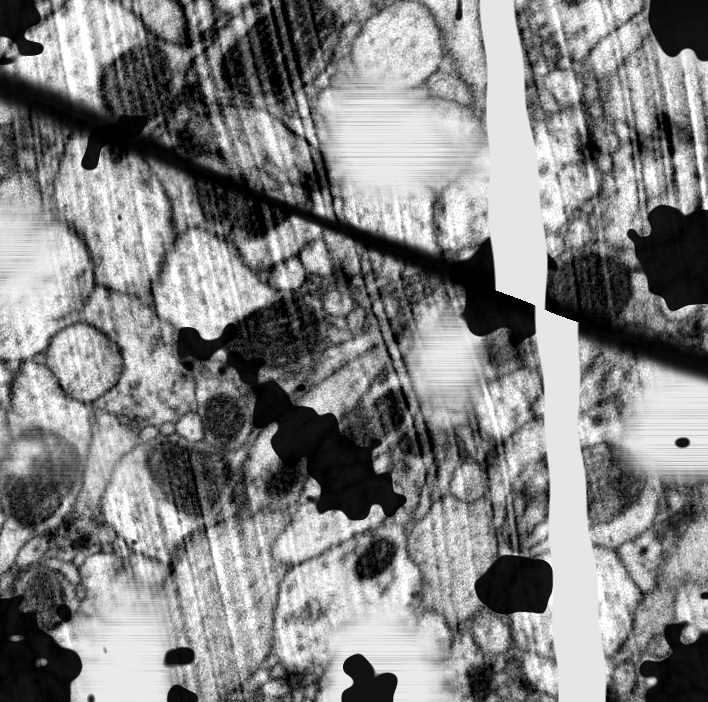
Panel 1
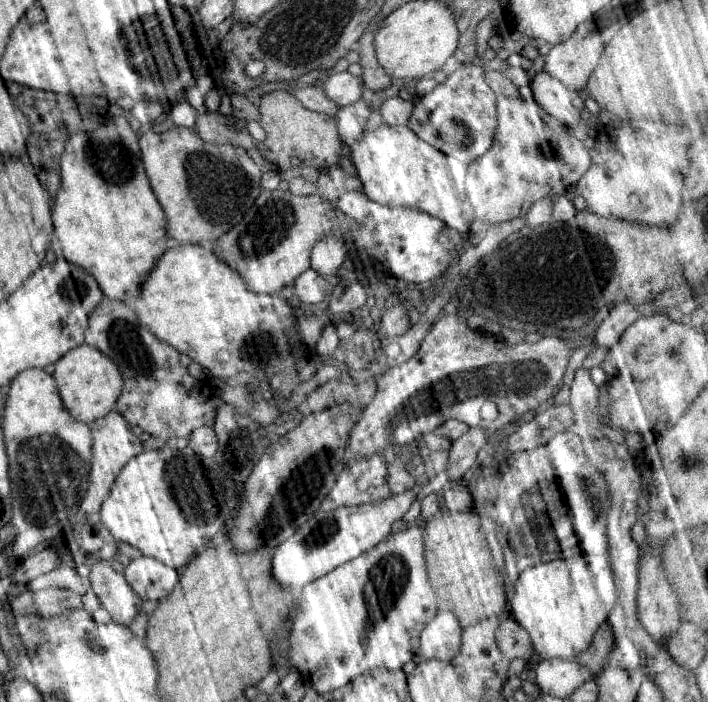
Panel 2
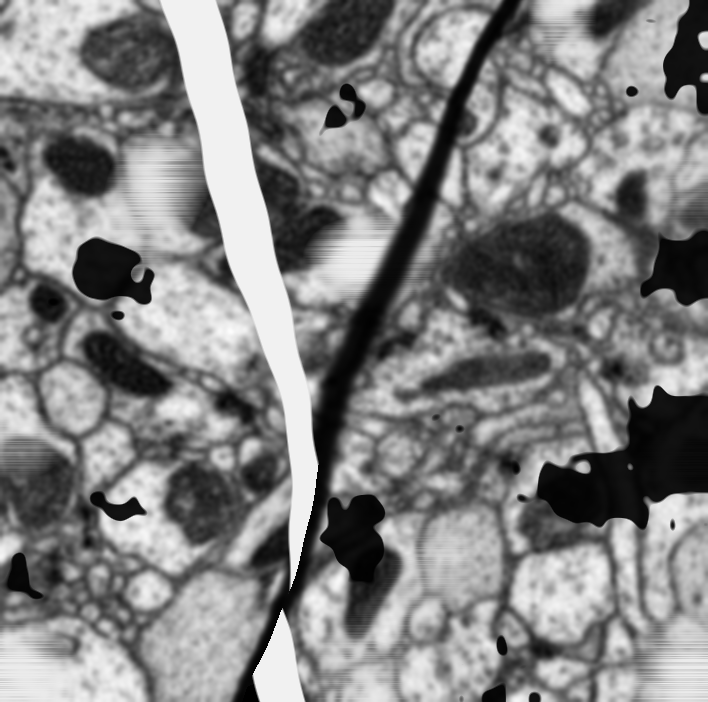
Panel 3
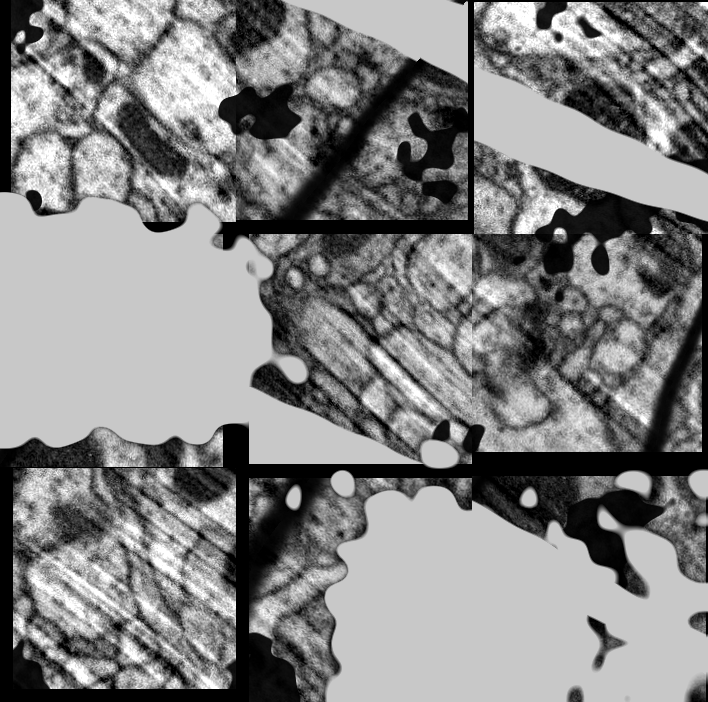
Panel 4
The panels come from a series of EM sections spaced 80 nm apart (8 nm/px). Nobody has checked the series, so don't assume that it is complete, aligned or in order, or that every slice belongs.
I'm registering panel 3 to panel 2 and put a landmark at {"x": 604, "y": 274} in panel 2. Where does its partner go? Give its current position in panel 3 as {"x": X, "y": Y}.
{"x": 588, "y": 263}

